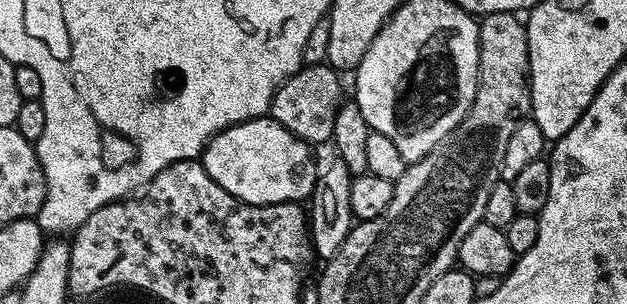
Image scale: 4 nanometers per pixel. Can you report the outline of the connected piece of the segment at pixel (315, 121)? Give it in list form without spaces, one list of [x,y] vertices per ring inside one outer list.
[[[328,64],[320,66],[302,65],[300,70],[278,86],[269,105],[269,114],[279,124],[283,124],[291,132],[310,144],[328,143],[335,128],[335,112],[339,112],[343,101],[341,95],[342,75]]]

